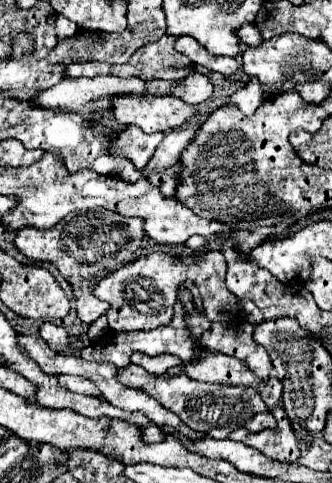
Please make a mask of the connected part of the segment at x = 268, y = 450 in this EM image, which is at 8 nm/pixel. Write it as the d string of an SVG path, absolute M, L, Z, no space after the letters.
M283 416L283 422L279 422L277 430L263 430L263 432L249 432L249 430L233 430L229 434L231 440L243 442L251 448L257 448L259 452L267 454L269 458L275 458L279 462L295 462L299 458L299 442L289 428L287 416Z

